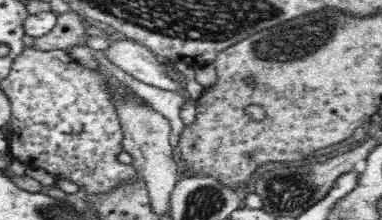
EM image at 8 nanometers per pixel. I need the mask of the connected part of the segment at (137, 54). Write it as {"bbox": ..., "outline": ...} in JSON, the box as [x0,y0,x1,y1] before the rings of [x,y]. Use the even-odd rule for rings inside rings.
{"bbox":[102,40,183,92],"outline":[[[113,40],[102,53],[114,67],[143,84],[176,92],[181,90],[183,84],[167,77],[164,65],[155,59],[156,54],[133,40]]]}

